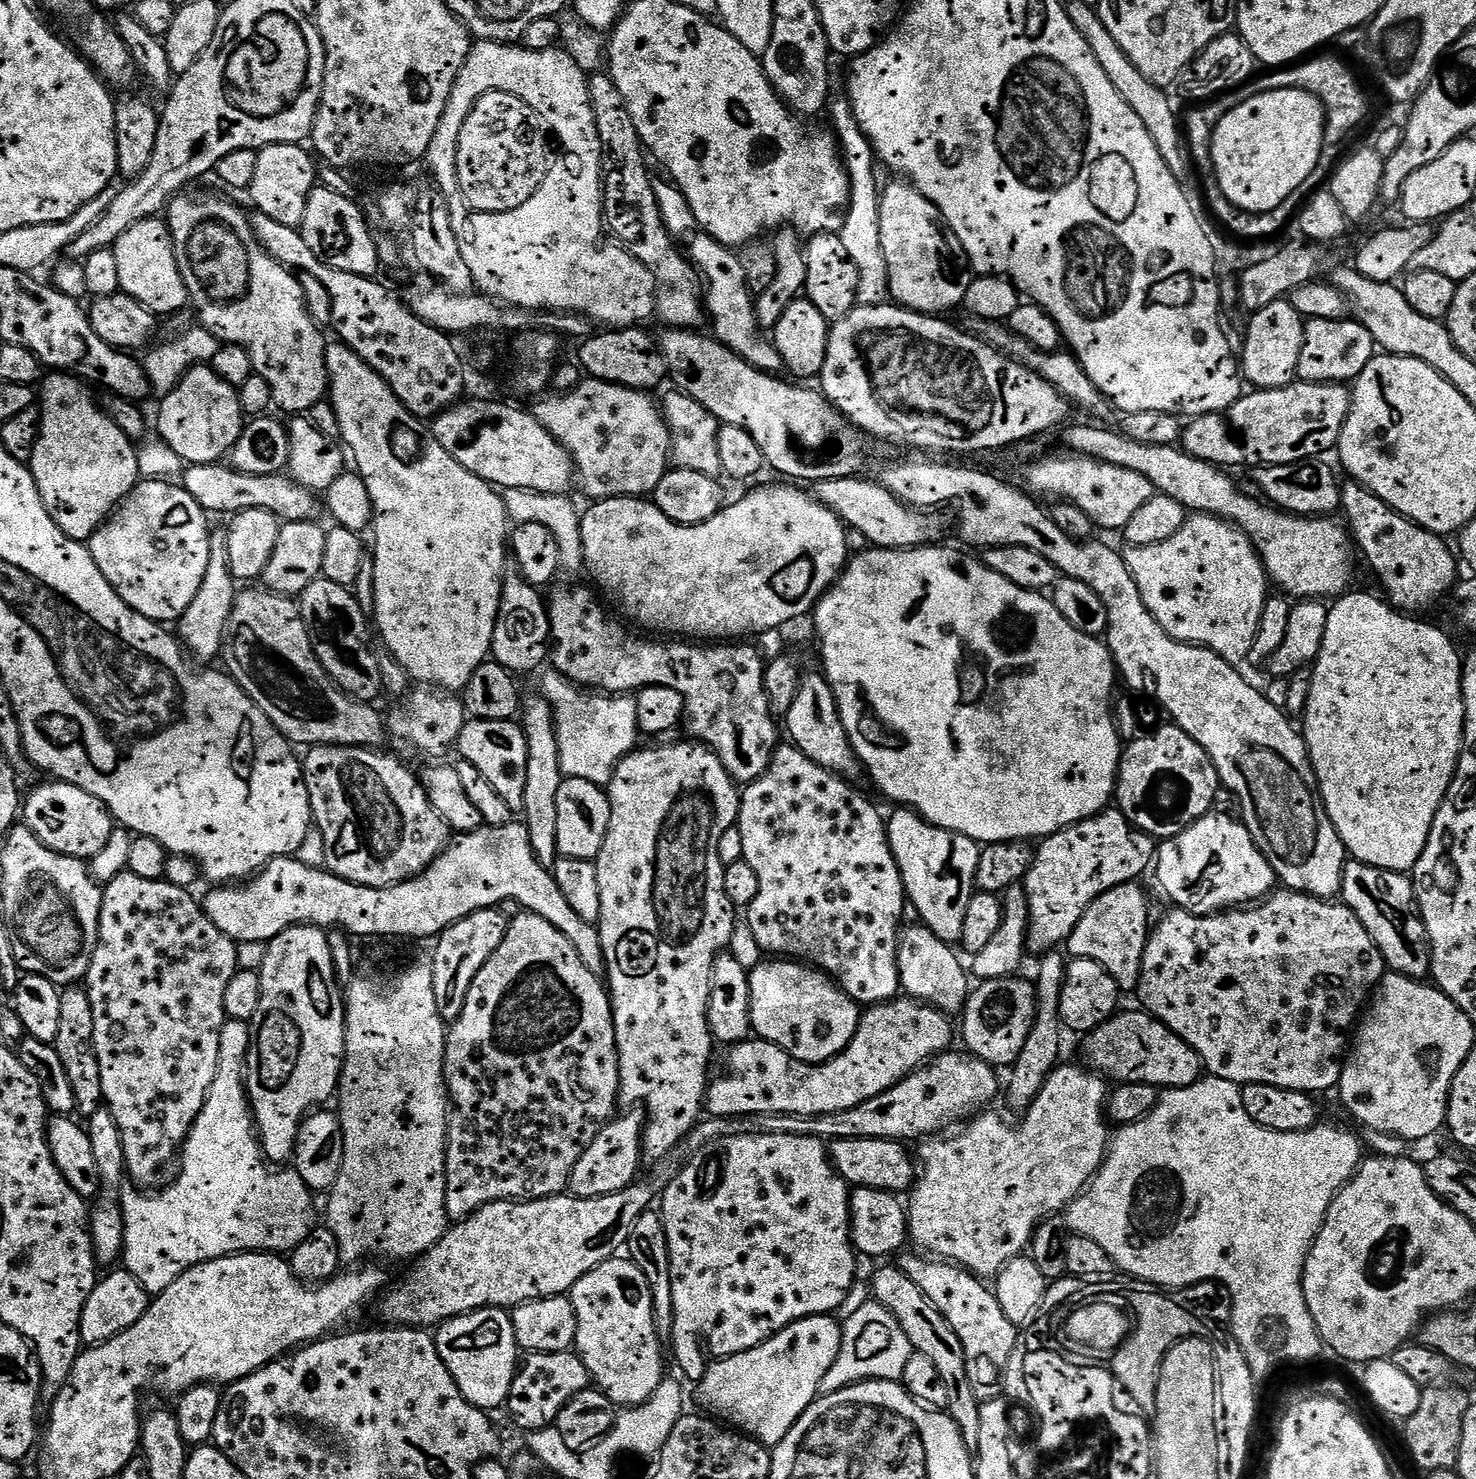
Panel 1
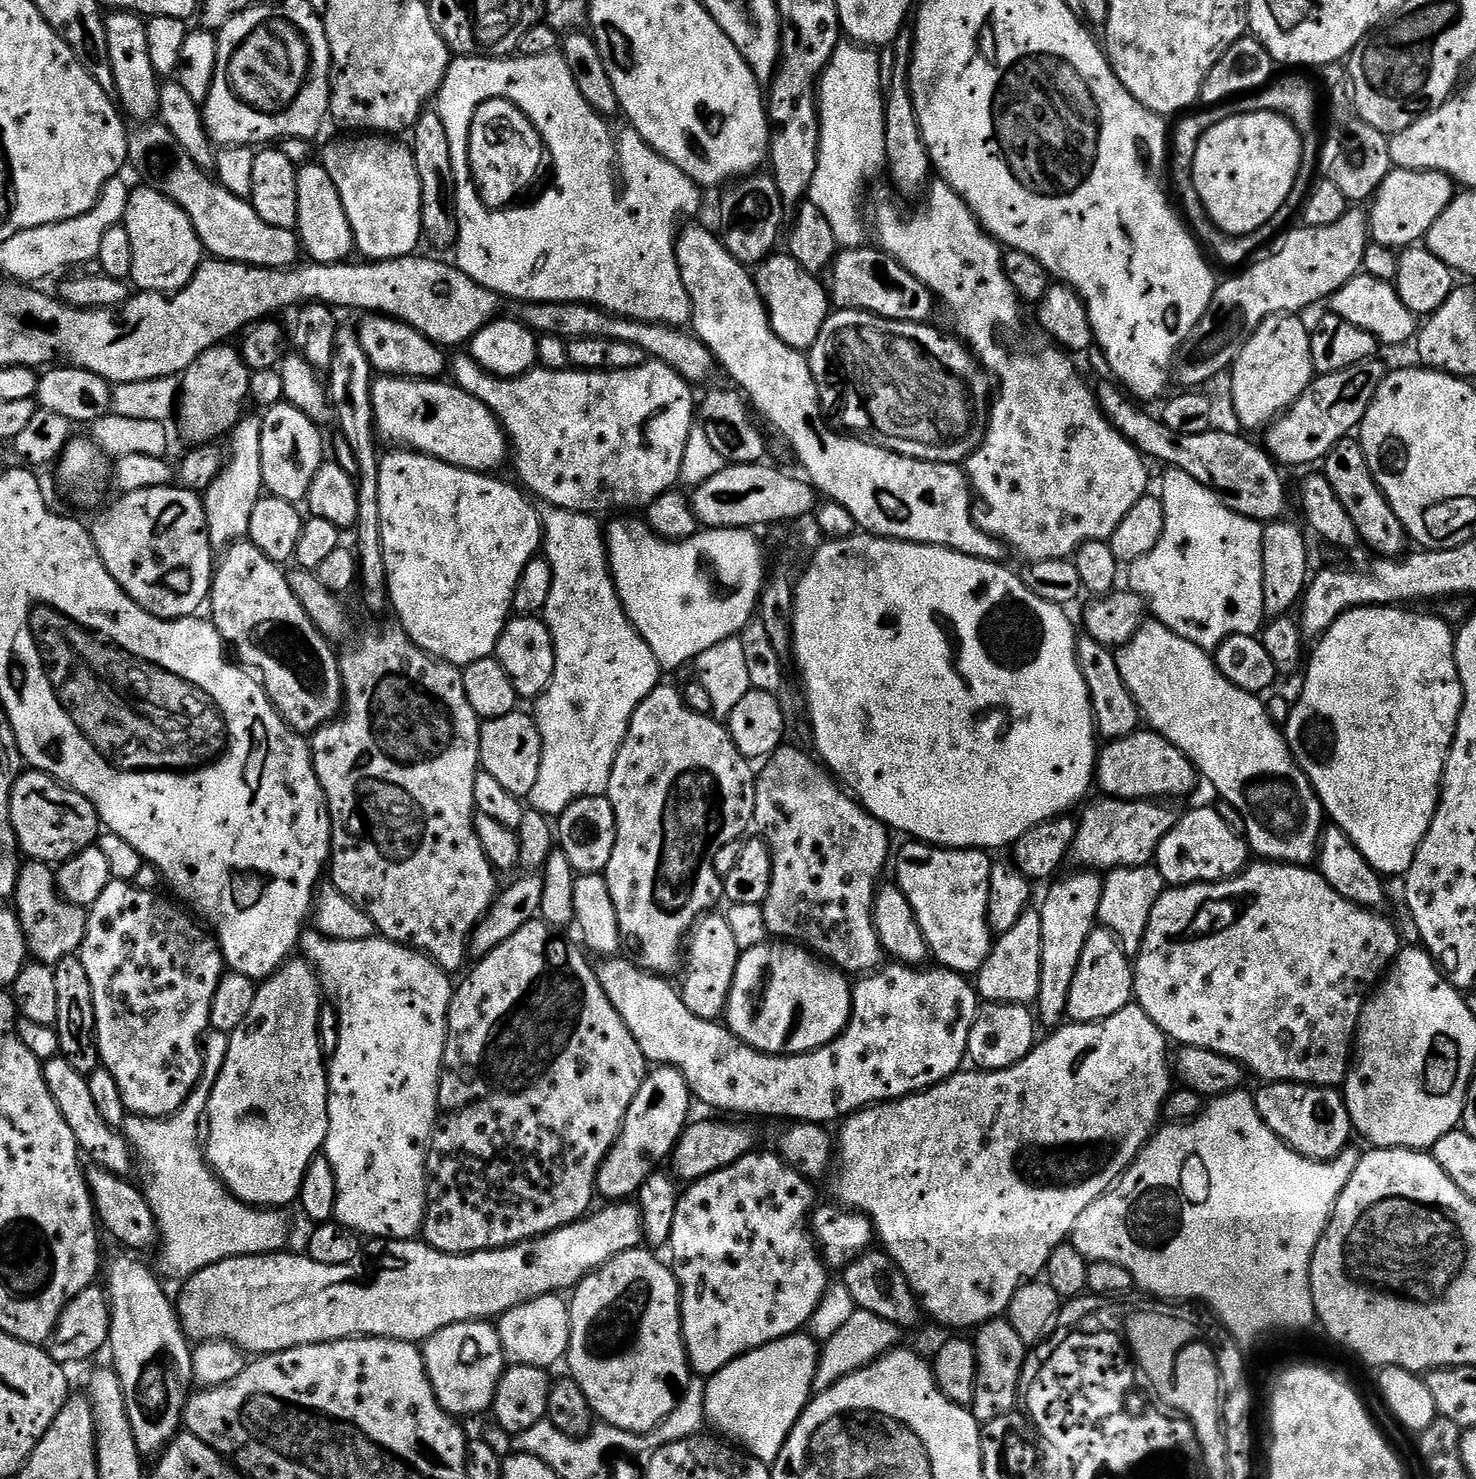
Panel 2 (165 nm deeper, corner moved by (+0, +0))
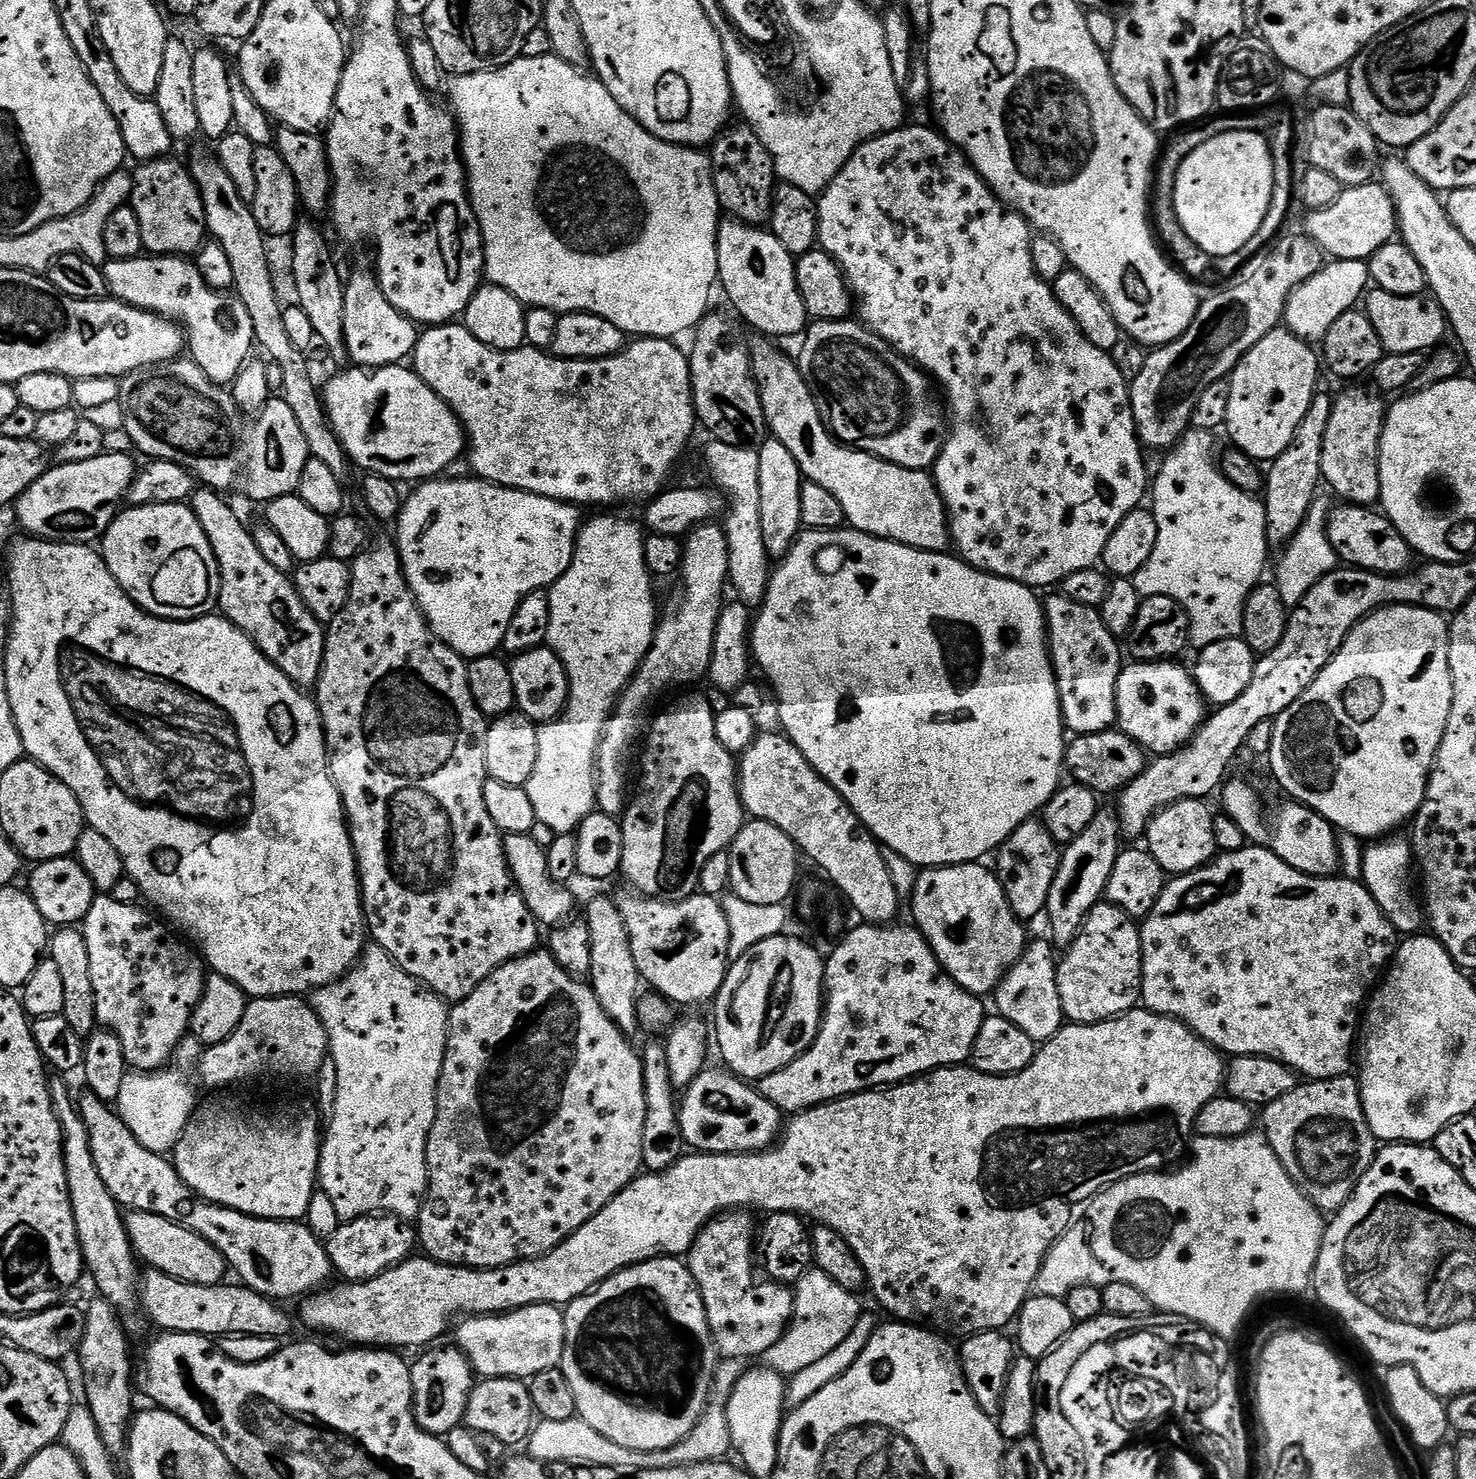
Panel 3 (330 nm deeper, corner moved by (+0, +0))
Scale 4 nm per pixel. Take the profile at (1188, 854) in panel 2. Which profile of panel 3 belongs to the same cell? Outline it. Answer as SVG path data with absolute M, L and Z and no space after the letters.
M1179 800L1169 808L1158 813L1146 833L1147 851L1162 866L1165 873L1183 874L1211 864L1217 855L1216 824L1212 821L1212 812L1204 800Z

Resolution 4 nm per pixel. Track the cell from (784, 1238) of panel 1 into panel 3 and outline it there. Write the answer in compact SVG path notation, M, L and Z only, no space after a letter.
M733 1210L717 1216L700 1231L686 1254L688 1269L706 1306L706 1318L717 1350L721 1357L741 1362L747 1362L751 1356L763 1357L770 1346L784 1337L796 1305L789 1285L756 1281L752 1216L748 1210Z

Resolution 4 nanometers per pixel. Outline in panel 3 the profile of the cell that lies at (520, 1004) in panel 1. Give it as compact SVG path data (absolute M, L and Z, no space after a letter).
M547 950L527 952L526 955L520 956L517 960L503 964L501 968L494 970L494 974L490 974L482 981L478 986L478 990L474 990L474 994L470 994L466 999L451 1005L448 1013L446 1054L442 1062L442 1074L436 1091L436 1117L426 1142L428 1194L424 1197L424 1204L420 1208L418 1217L418 1244L423 1255L430 1260L436 1260L439 1264L463 1266L465 1268L501 1268L519 1260L538 1258L542 1254L554 1250L562 1242L566 1242L566 1238L570 1238L570 1234L574 1234L574 1230L578 1230L578 1226L586 1226L586 1222L590 1222L590 1218L594 1218L594 1214L598 1214L598 1210L605 1208L631 1180L635 1180L637 1176L641 1175L644 1168L642 1126L646 1126L646 1086L644 1085L644 1062L641 1053L637 1049L636 1052L632 1049L632 1043L633 1041L624 1035L623 1030L608 1017L606 1010L602 1010L602 1006L596 997L596 991L592 989L591 983L570 975L566 970L562 970L562 966L558 966L558 962L553 958L552 953Z

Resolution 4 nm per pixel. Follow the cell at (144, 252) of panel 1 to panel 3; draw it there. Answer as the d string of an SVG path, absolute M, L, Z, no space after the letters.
M173 158L149 160L132 172L130 206L138 214L142 226L144 252L153 256L191 257L206 240L208 227L204 221L204 207L192 173Z

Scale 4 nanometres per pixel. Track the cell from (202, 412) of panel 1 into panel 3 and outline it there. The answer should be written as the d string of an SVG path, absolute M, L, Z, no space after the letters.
M141 254L132 260L108 260L102 271L109 293L123 304L145 310L156 306L152 304L168 304L167 315L186 333L186 348L191 359L215 384L228 386L253 355L254 322L250 322L246 306L242 306L235 295L223 296L208 288L203 274L192 262L183 256Z

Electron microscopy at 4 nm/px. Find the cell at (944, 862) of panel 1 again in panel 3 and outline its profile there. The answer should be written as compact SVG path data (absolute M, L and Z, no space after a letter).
M980 862L970 864L948 864L945 868L925 868L916 877L916 888L912 891L912 916L915 927L928 940L934 950L938 962L944 970L972 996L981 998L995 993L1009 972L1020 960L1025 948L1030 943L1030 936L1024 933L1025 921L1014 914L1010 902L1006 898L1006 890L1002 890L1002 882L991 867L983 868Z

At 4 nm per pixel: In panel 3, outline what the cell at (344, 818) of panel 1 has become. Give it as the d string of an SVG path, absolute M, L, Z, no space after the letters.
M380 536L371 541L364 551L359 552L352 561L350 561L352 569L352 581L350 582L350 594L346 598L346 606L342 606L342 610L327 625L326 635L324 637L324 661L322 662L322 670L320 677L316 679L314 685L314 699L316 707L320 709L320 717L324 723L324 741L328 744L328 771L332 774L332 781L335 782L337 790L340 791L340 797L344 803L344 811L348 819L348 831L352 834L352 846L356 850L356 868L360 872L360 896L364 900L364 914L367 917L366 928L374 939L375 947L386 950L386 954L390 954L390 958L394 958L394 962L402 970L406 970L406 974L410 974L418 982L422 982L434 994L438 994L445 1002L459 1002L466 999L470 994L474 994L474 990L478 990L478 986L490 974L494 974L494 970L498 970L503 964L508 964L512 960L517 960L520 956L524 956L527 952L537 951L540 940L541 925L537 924L534 914L530 914L530 910L526 906L526 902L522 898L522 894L518 890L518 886L512 877L512 871L508 869L506 862L506 854L504 853L504 836L498 830L498 826L494 826L494 818L490 818L490 810L486 810L486 798L484 797L484 784L490 779L488 775L488 767L486 766L486 738L488 737L489 721L480 713L478 706L474 702L474 694L470 694L470 686L468 685L468 664L465 657L457 654L454 650L450 650L450 646L446 646L443 642L433 634L428 623L424 620L424 615L420 613L420 608L416 605L414 594L410 590L410 586L404 577L404 567L400 564L400 553L394 543L393 537Z

